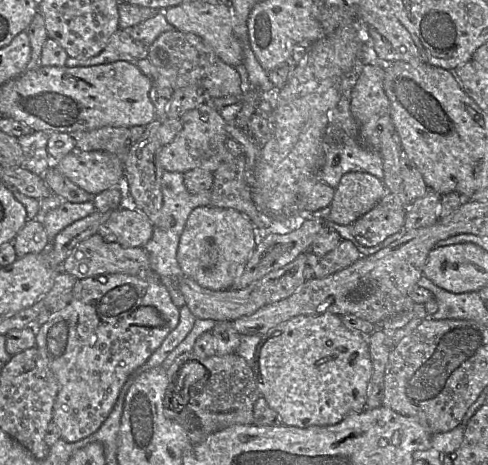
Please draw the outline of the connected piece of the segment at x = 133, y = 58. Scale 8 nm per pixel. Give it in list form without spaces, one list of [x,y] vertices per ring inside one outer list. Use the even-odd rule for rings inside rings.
[[[118,29],[98,55],[88,59],[69,57],[65,66],[89,67],[118,61],[135,63],[147,57],[147,48],[142,42],[134,40],[124,29]]]

